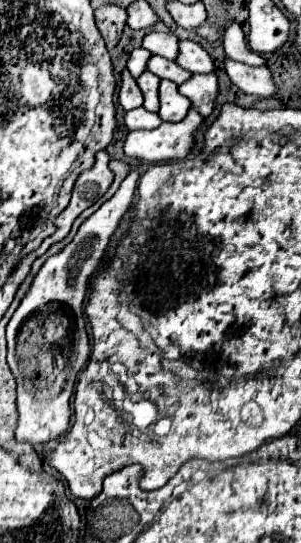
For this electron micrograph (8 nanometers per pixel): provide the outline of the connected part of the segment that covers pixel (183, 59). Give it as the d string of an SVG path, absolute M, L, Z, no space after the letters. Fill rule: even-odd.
M179 41L177 65L191 73L211 73L215 69L209 53L195 41Z

